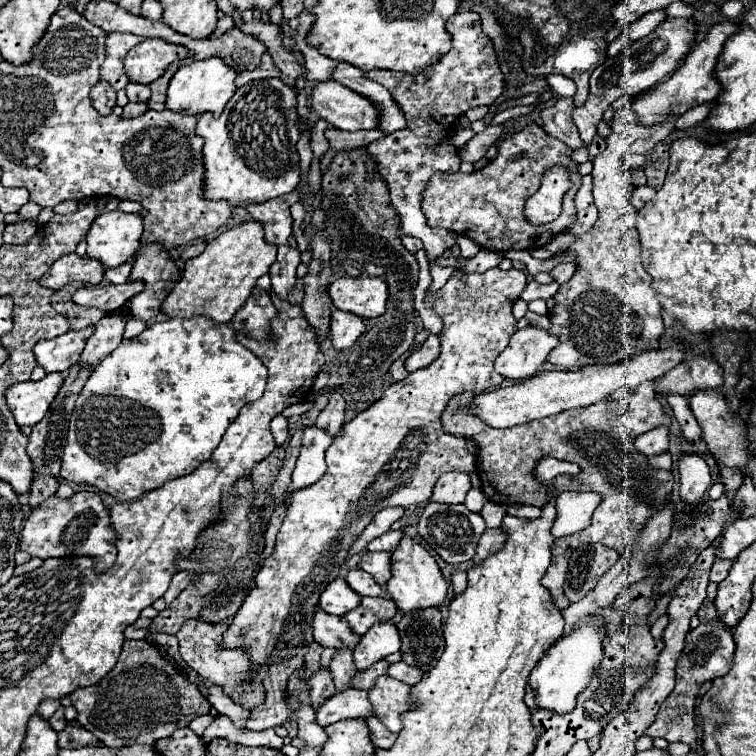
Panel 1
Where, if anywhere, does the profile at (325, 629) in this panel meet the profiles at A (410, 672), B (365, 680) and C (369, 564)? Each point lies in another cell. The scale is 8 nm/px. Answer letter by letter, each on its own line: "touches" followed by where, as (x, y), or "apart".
A: apart
B: apart
C: apart

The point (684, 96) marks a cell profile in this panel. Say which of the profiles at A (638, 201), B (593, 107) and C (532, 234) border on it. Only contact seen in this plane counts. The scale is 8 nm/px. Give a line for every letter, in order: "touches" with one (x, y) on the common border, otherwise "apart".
A: apart
B: touches (647, 90)
C: apart

